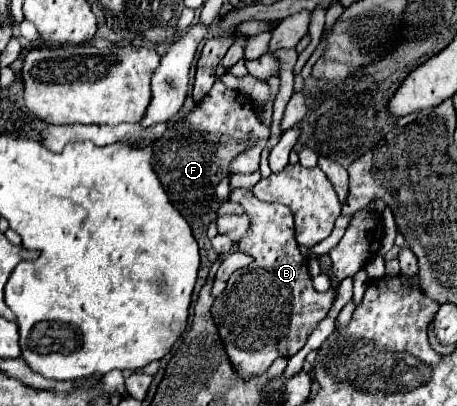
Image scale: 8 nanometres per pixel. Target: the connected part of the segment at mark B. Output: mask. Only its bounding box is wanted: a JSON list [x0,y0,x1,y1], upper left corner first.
[211,188,333,380]

